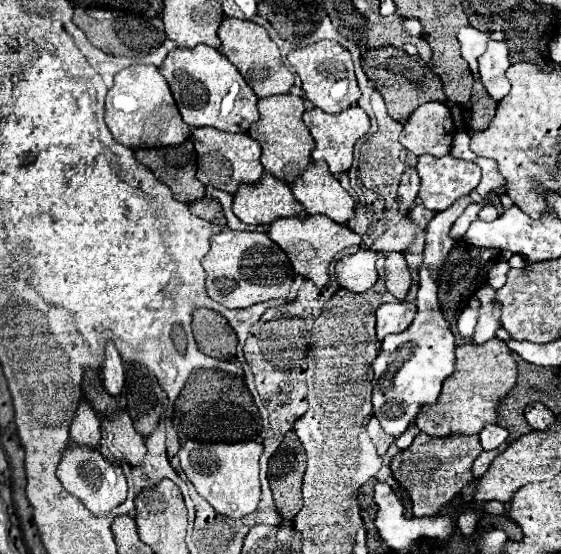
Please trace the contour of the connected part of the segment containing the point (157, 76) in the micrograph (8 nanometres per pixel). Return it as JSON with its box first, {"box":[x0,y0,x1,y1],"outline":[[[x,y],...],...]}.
{"box":[106,66,190,148],"outline":[[[130,66],[114,76],[114,86],[106,96],[106,124],[116,142],[128,148],[160,148],[182,144],[190,136],[164,76],[156,66]]]}

